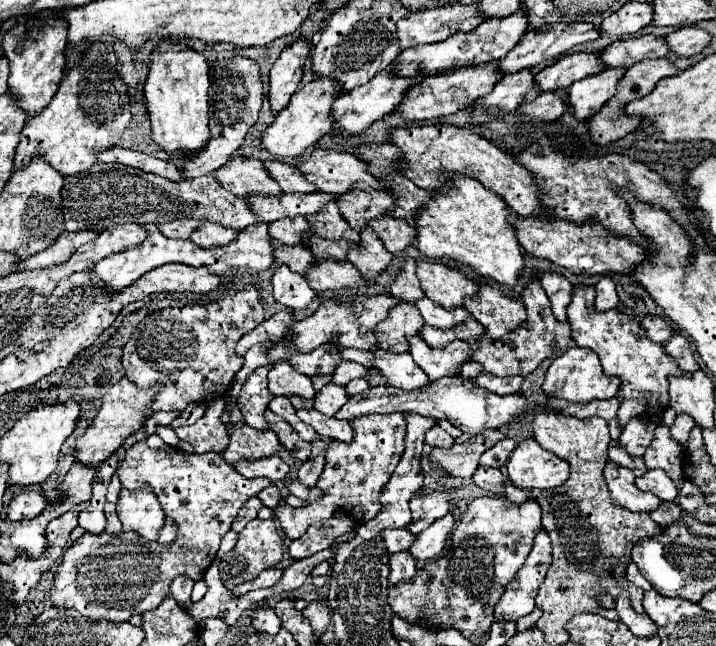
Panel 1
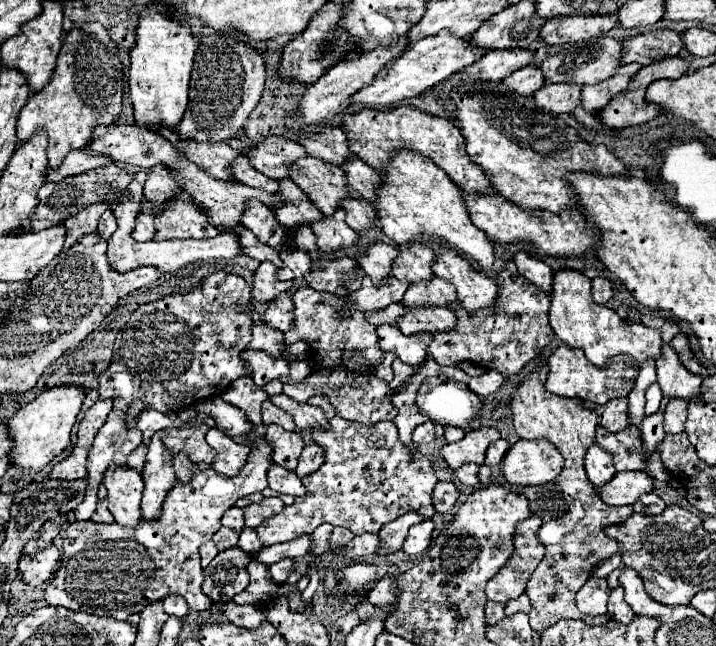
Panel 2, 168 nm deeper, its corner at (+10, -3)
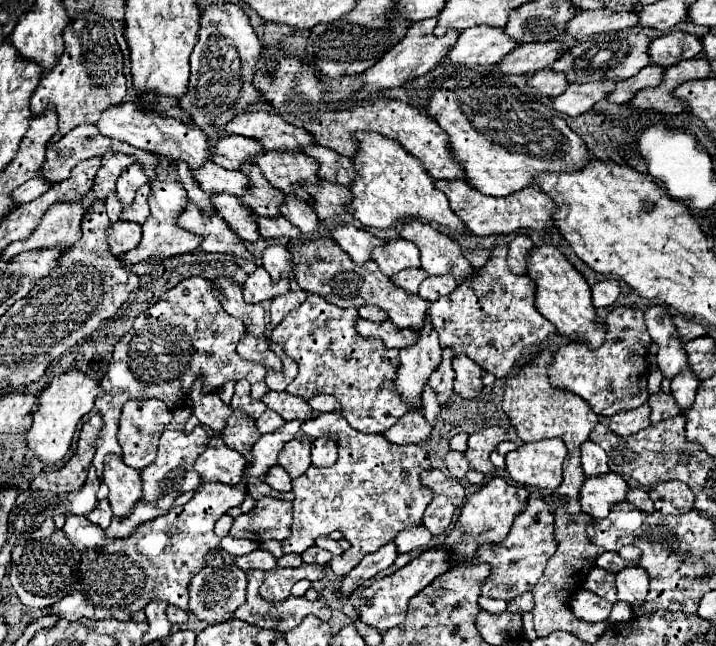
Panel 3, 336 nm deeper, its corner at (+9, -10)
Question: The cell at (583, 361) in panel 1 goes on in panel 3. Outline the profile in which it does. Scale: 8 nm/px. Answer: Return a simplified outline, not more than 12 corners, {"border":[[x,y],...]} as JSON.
{"border":[[615,307],[607,341],[561,347],[551,387],[609,417],[647,403],[641,309]]}

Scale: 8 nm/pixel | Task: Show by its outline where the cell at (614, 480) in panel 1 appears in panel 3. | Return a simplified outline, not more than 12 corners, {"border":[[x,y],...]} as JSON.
{"border":[[583,443],[581,467],[585,477],[609,473],[607,453],[597,443]]}

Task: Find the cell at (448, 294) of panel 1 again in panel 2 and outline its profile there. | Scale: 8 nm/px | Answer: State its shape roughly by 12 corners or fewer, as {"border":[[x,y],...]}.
{"border":[[402,246],[392,276],[408,284],[432,278],[434,252]]}

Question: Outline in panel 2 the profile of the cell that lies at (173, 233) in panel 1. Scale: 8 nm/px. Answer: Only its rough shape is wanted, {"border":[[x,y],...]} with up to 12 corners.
{"border":[[140,212],[132,238],[146,242],[154,238],[154,216]]}

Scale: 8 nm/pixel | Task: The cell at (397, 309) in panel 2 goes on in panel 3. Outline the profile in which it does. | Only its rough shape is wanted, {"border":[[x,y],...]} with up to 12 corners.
{"border":[[375,305],[359,307],[359,315],[371,323],[387,321],[387,313]]}

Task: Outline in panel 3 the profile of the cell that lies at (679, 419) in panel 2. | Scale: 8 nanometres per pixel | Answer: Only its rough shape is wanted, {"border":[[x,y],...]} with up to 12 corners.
{"border":[[683,371],[671,381],[671,395],[681,415],[691,409],[699,381]]}

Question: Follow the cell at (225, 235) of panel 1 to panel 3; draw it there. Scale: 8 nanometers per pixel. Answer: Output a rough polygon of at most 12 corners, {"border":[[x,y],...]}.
{"border":[[171,159],[151,181],[151,217],[139,247],[119,259],[195,251],[203,241],[177,225],[189,203]]}

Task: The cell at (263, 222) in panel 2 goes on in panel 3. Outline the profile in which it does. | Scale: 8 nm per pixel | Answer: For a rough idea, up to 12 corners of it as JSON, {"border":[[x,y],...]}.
{"border":[[215,195],[215,209],[243,241],[261,237],[239,197]]}

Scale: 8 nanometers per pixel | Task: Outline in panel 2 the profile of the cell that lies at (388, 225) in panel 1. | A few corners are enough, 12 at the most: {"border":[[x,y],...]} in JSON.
{"border":[[344,198],[346,224],[360,232],[378,226],[374,206]]}

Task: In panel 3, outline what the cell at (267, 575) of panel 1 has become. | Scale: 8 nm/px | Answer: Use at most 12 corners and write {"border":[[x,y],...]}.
{"border":[[275,567],[265,571],[259,593],[267,601],[291,595],[299,579],[317,581],[323,567]]}

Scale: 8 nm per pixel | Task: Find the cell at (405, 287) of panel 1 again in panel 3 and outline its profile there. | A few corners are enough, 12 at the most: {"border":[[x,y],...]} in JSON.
{"border":[[339,225],[333,239],[355,265],[371,261],[383,239],[353,225]]}

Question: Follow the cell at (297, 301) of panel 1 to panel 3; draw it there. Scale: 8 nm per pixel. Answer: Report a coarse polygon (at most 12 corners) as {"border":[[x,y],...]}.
{"border":[[263,267],[243,283],[247,303],[263,303],[289,290],[286,275],[273,283]]}

